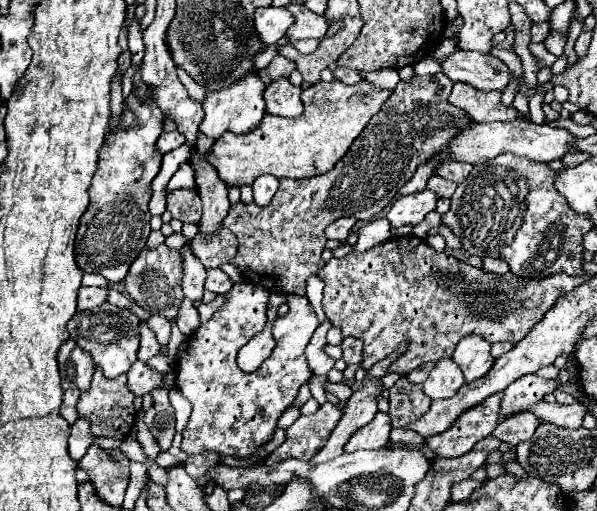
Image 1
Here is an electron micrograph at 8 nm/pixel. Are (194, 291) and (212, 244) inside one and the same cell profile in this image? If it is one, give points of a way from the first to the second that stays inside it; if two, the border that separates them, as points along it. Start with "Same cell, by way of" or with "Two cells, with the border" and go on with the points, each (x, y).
Two cells, with the border (189, 243), (194, 255), (198, 257), (207, 270)

